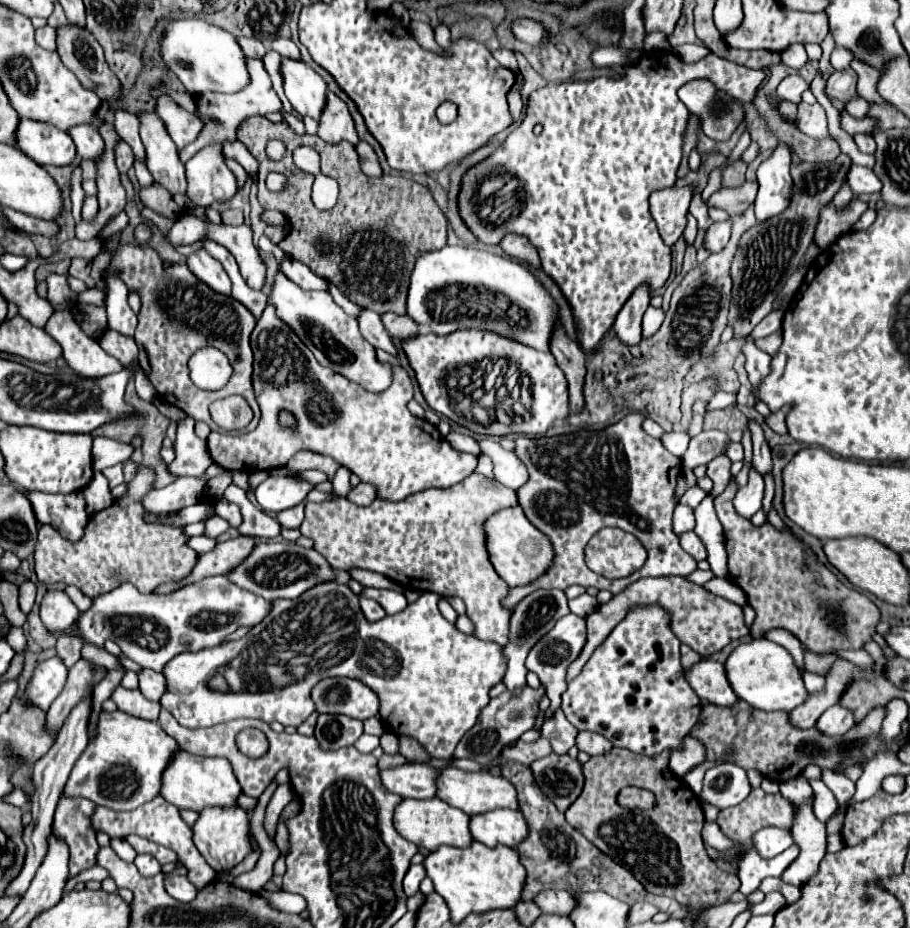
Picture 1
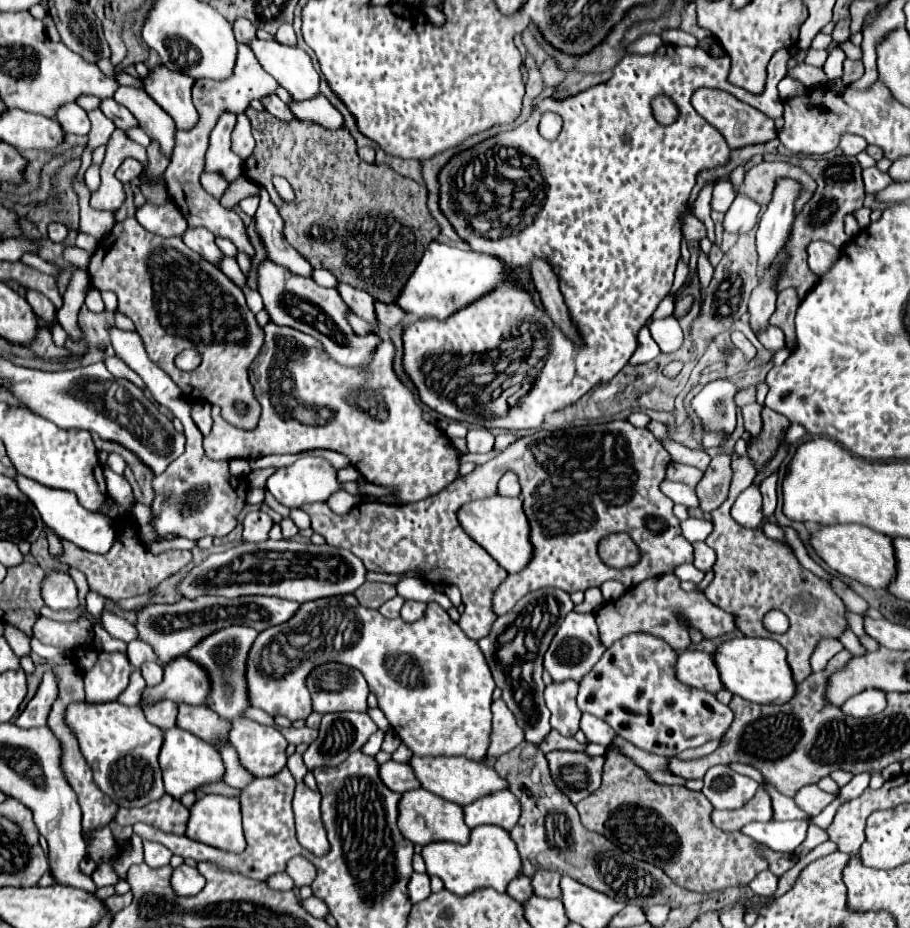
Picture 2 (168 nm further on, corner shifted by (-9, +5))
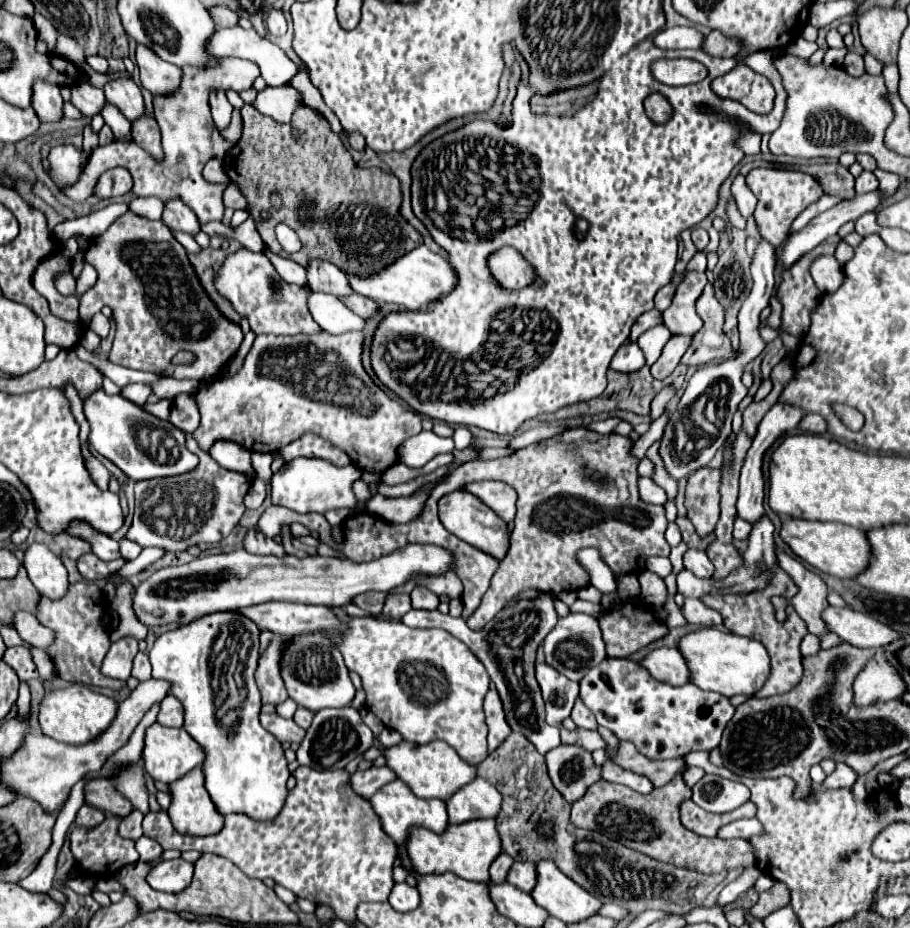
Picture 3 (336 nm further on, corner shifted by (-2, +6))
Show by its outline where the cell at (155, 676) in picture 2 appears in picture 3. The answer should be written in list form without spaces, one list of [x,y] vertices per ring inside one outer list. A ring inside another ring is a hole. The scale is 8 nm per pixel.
[[[140,653],[134,657],[134,667],[132,667],[132,675],[138,679],[138,681],[148,681],[152,675],[150,675],[150,661],[148,661],[148,655],[146,653]]]

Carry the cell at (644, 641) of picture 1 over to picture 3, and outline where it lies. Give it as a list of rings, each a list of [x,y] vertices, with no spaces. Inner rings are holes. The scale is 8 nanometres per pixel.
[[[606,657],[600,665],[596,665],[596,669],[590,669],[580,681],[580,699],[596,715],[600,725],[608,727],[620,741],[632,741],[636,749],[650,759],[674,759],[684,757],[690,751],[706,751],[718,747],[722,731],[734,715],[734,707],[730,705],[728,697],[696,689],[692,683],[684,687],[664,685],[662,681],[648,677],[648,671],[638,661],[624,657]]]

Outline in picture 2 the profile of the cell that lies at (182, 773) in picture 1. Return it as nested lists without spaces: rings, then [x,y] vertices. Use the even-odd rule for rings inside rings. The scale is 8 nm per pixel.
[[[179,726],[163,732],[163,746],[159,752],[159,766],[163,772],[165,792],[173,798],[181,798],[181,794],[195,790],[201,784],[219,782],[225,776],[225,766],[221,760],[221,754],[205,740],[197,738],[189,730],[183,730]]]

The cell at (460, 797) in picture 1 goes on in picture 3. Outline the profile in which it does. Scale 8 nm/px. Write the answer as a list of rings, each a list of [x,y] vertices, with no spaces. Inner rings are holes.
[[[402,741],[394,747],[388,747],[384,755],[386,755],[386,765],[398,775],[398,779],[402,779],[422,799],[436,797],[446,801],[462,785],[472,783],[476,779],[476,767],[462,761],[460,755],[444,741],[430,741],[428,745],[412,745]]]

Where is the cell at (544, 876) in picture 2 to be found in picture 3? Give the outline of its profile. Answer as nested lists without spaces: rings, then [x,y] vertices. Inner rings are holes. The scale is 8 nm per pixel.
[[[514,863],[508,873],[508,883],[516,885],[518,889],[532,893],[536,887],[536,865],[534,863]]]

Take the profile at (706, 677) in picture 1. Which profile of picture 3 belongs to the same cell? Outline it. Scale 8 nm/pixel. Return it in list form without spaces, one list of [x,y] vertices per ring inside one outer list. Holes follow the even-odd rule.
[[[660,647],[650,651],[642,665],[650,671],[652,677],[664,681],[668,685],[686,685],[688,683],[688,665],[678,649]]]

